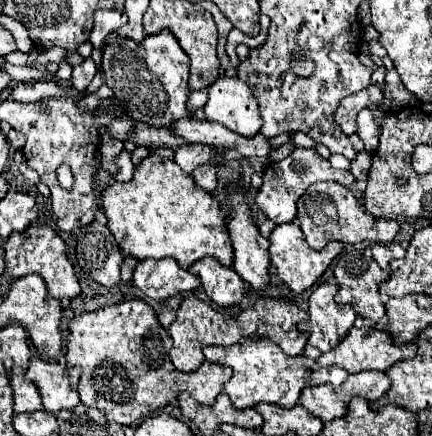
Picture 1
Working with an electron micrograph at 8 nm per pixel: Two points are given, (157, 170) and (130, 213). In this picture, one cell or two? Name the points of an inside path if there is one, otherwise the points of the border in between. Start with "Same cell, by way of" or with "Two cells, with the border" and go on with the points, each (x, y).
Same cell, by way of (140, 199), (135, 207)

